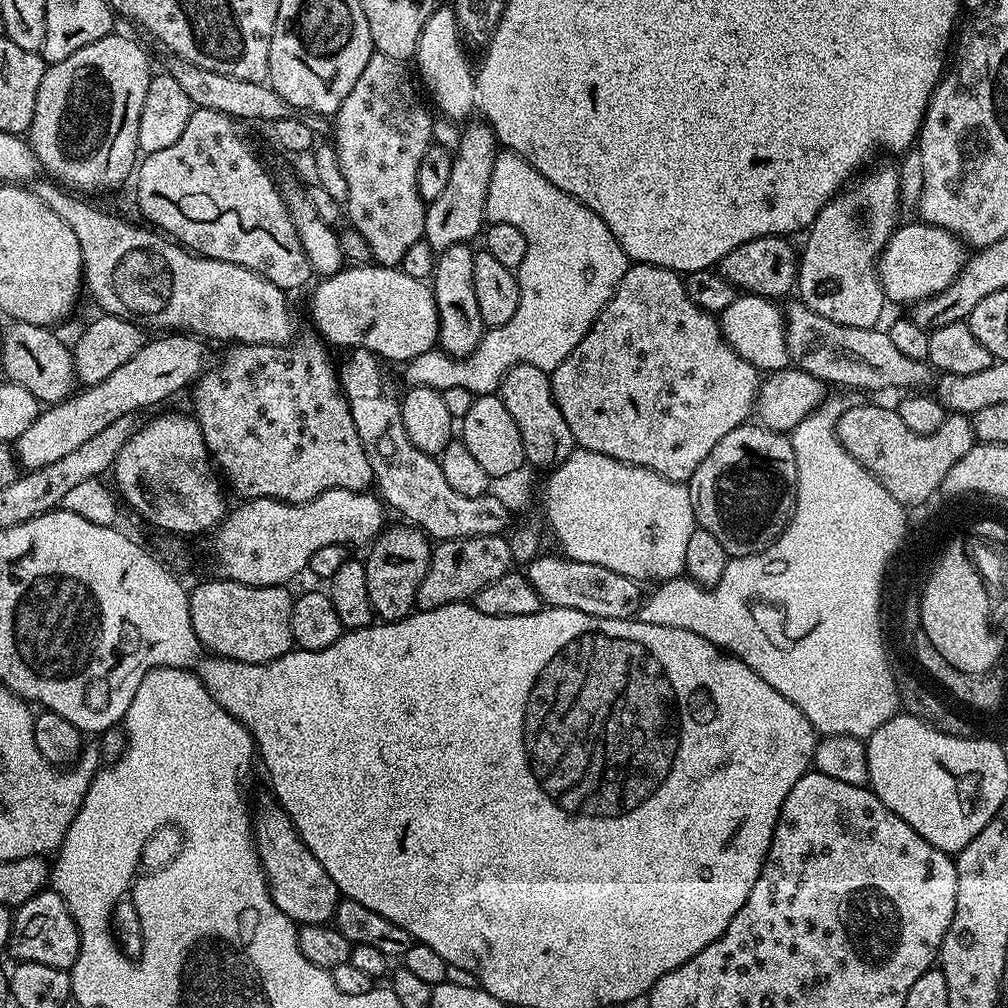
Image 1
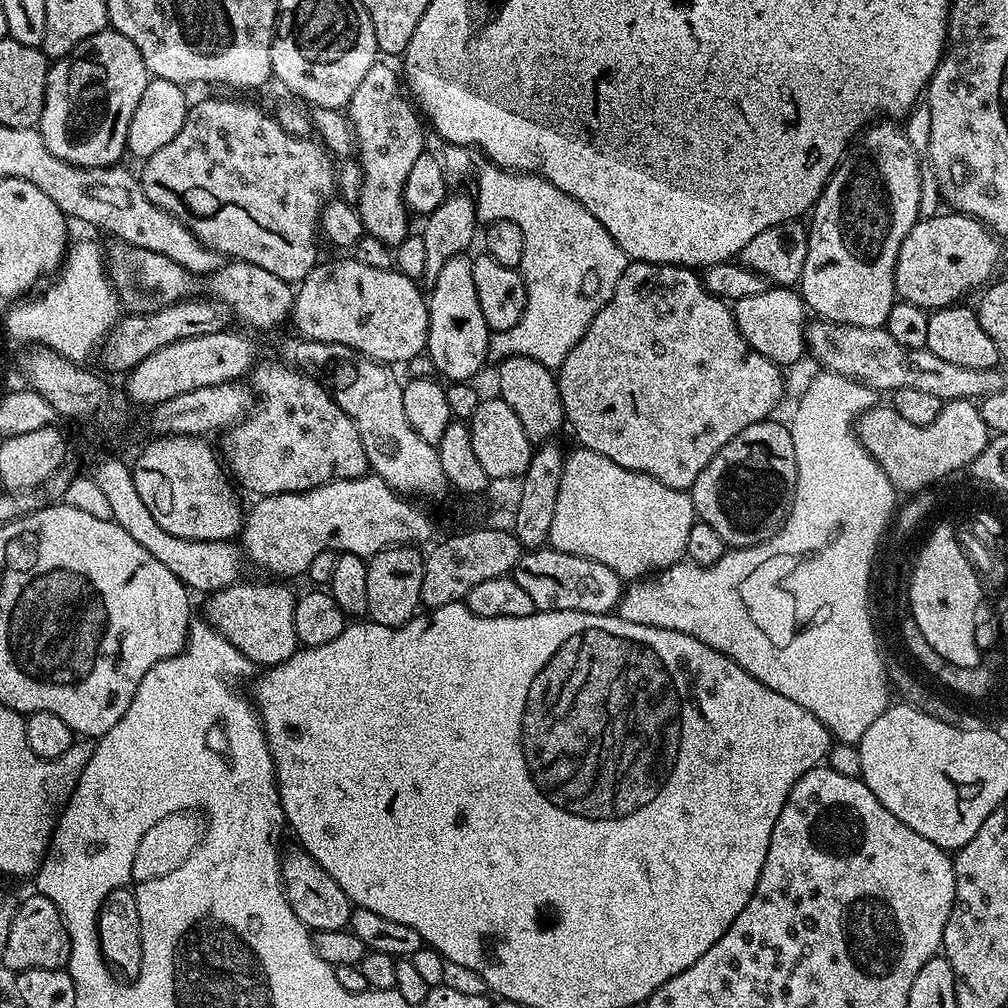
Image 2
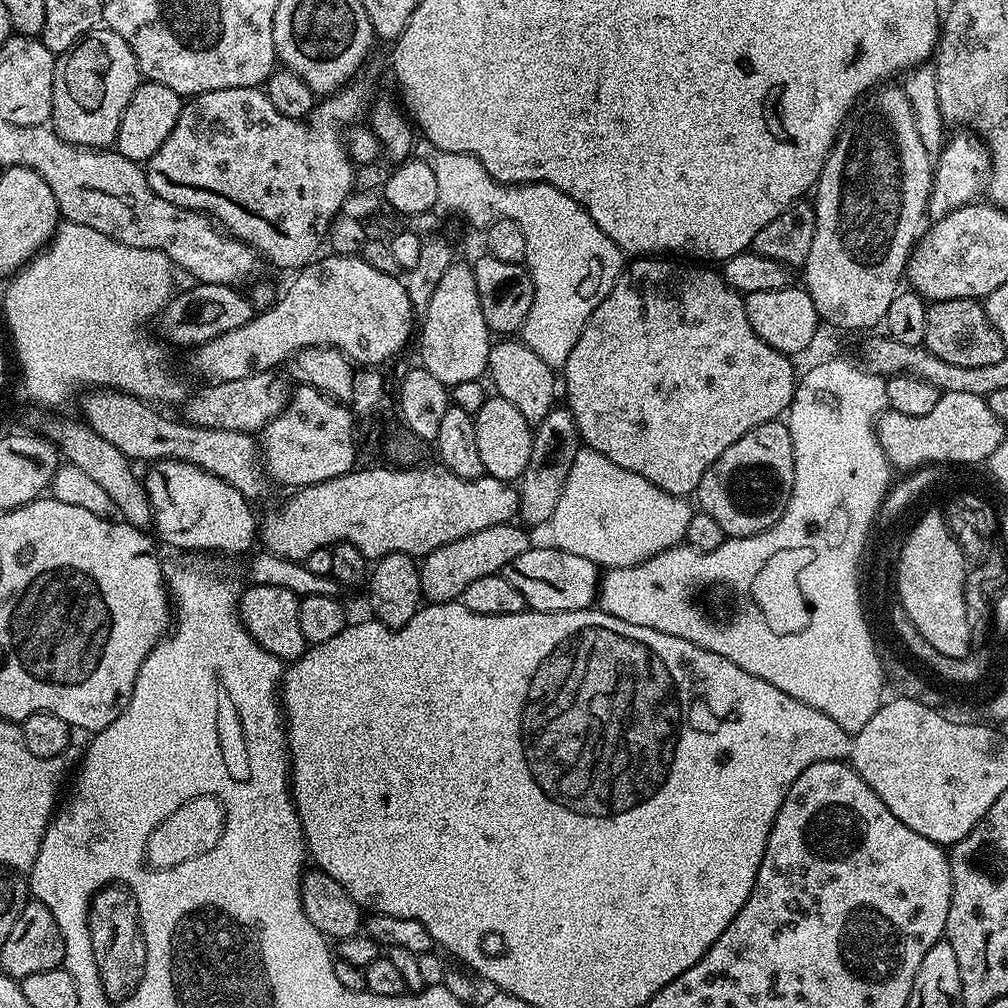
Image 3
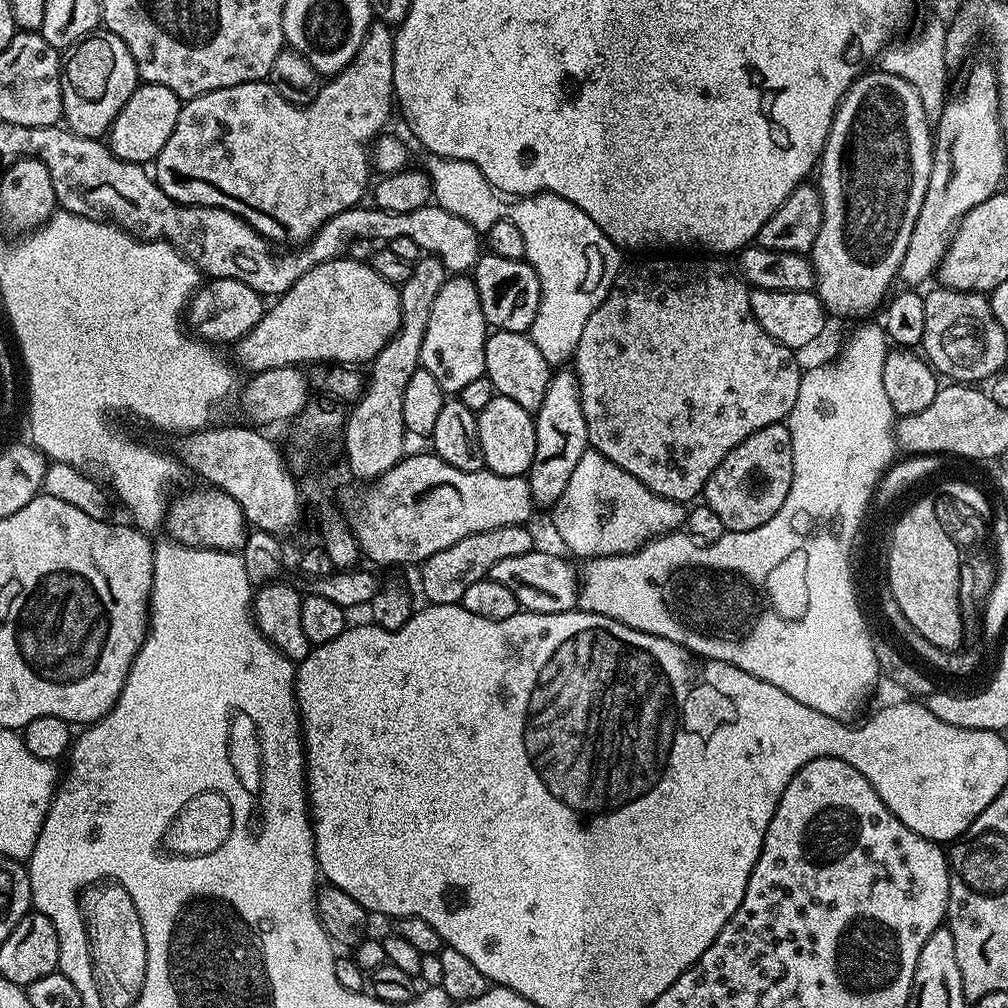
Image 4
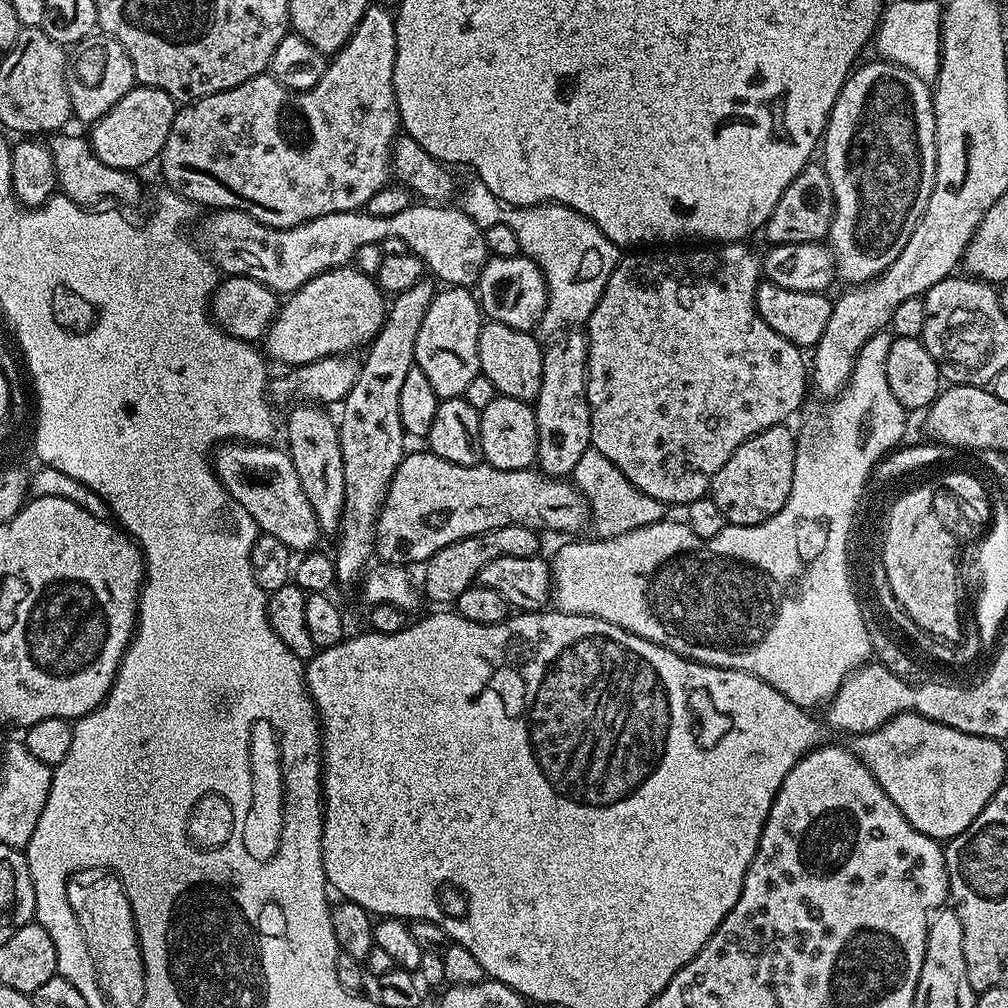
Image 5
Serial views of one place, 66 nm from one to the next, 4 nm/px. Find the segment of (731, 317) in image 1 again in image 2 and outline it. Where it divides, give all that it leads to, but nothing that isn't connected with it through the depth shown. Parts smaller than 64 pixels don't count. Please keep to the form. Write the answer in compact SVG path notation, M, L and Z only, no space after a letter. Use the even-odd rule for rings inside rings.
M769 286L762 294L754 294L751 298L735 301L734 311L736 325L742 338L746 338L748 345L754 350L758 350L758 354L770 358L770 362L787 366L787 364L798 363L800 355L805 355L806 305L804 297L795 287Z

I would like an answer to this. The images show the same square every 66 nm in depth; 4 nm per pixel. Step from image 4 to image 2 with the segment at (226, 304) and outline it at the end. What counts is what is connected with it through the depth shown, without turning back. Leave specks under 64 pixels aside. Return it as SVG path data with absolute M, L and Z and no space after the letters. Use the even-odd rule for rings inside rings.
M215 298L196 299L174 301L155 312L132 312L121 315L116 325L109 328L107 336L104 337L103 345L98 352L101 362L110 371L124 374L138 362L142 362L142 358L154 354L154 350L160 350L170 342L178 342L182 338L194 338L198 334L223 332L229 327L230 311L227 305Z

